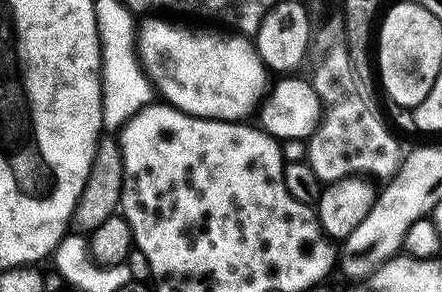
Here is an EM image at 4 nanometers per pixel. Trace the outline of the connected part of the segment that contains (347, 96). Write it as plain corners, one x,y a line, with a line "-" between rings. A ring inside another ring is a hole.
332,46
318,64
311,81
315,92
321,97
323,119
317,131
307,140
307,161
315,176
319,176
325,184
344,178
345,175
391,176
401,165
403,150
397,147
396,140
389,135
390,127
386,119
377,118
376,112
364,98
365,94
357,85
351,60
348,59
347,46

